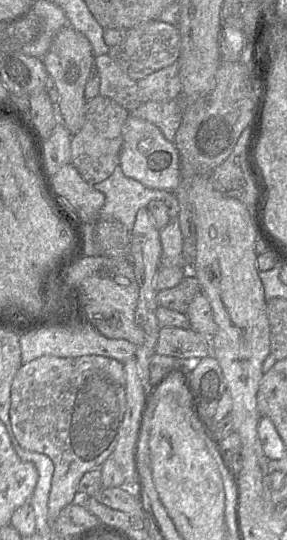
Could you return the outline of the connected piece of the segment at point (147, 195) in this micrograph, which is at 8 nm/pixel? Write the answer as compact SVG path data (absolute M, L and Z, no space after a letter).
M121 165L104 181L94 184L105 195L105 204L98 213L98 222L106 219L120 221L130 232L139 209L147 207L152 200L164 201L173 191L152 189L127 177Z

